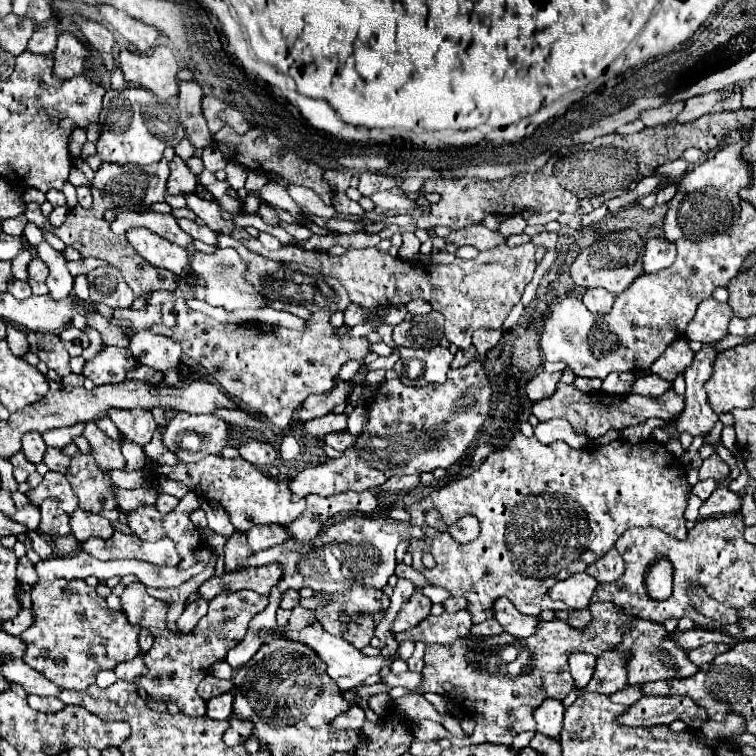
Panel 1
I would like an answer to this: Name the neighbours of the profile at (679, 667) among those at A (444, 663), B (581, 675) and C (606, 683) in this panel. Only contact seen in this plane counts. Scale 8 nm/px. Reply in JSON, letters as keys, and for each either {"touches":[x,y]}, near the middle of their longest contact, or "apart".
{"A":{"touches":[623,632]},"B":"apart","C":{"touches":[627,663]}}

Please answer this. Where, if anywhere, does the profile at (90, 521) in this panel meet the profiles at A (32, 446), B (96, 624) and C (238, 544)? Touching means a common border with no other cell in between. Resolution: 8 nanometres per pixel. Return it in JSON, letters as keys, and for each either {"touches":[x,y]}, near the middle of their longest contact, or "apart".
{"A":"apart","B":"apart","C":"apart"}

